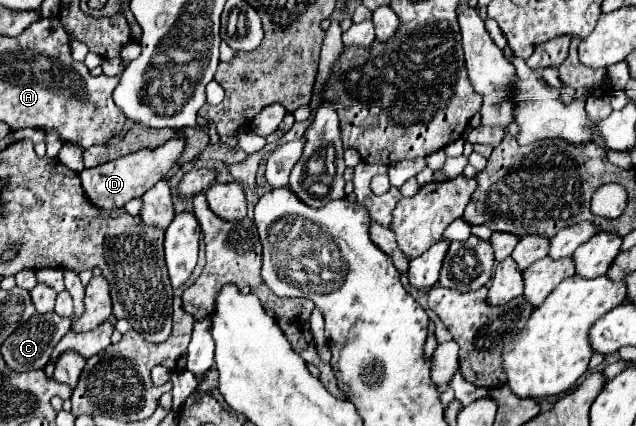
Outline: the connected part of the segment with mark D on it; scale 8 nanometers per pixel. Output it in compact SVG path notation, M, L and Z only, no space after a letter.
M176 137L176 139L170 139L166 145L162 145L158 149L152 149L152 151L142 151L140 149L140 151L124 155L124 157L112 161L112 163L104 163L102 167L84 169L80 173L84 195L98 209L104 209L104 211L118 209L118 207L126 205L130 199L142 197L144 191L154 187L170 171L170 167L176 165L176 159L182 155L182 151L184 151L184 139Z

